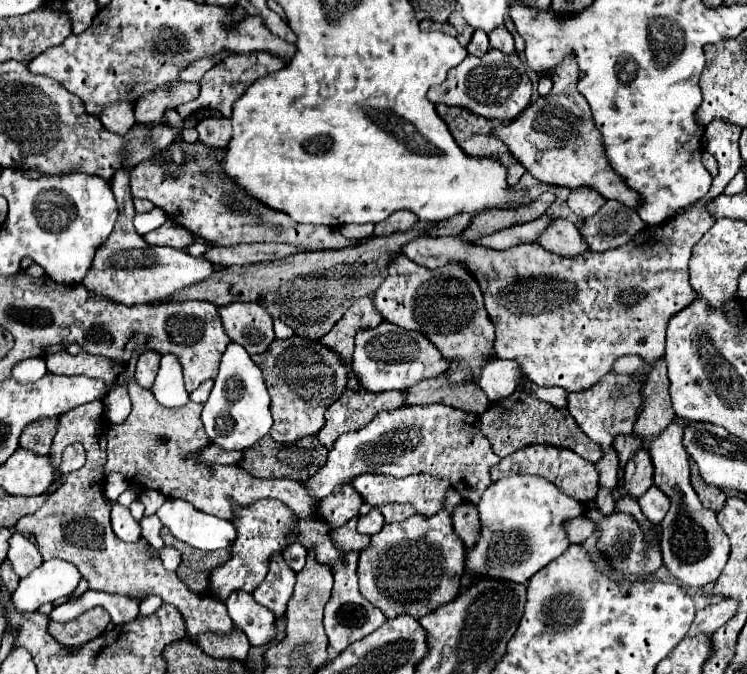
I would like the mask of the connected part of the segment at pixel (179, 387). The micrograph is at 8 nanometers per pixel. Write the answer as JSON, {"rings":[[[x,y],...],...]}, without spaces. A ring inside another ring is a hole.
{"rings":[[[167,352],[161,356],[159,372],[153,382],[151,392],[155,394],[159,404],[165,404],[169,408],[187,406],[191,402],[189,392],[183,386],[183,368],[181,368],[181,362],[175,354]]]}

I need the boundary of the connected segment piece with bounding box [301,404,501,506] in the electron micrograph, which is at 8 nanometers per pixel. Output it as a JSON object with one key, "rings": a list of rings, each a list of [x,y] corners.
{"rings":[[[401,406],[391,412],[377,414],[365,428],[341,434],[327,454],[327,462],[315,476],[301,482],[313,500],[321,500],[351,484],[361,474],[389,474],[405,478],[411,474],[429,474],[447,478],[451,488],[461,494],[463,502],[475,504],[491,486],[489,470],[501,462],[489,440],[481,436],[479,418],[449,406]]]}

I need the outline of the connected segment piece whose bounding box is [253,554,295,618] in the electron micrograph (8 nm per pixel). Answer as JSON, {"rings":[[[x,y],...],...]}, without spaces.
{"rings":[[[277,554],[269,562],[269,572],[265,580],[253,590],[253,598],[269,608],[277,618],[281,618],[287,610],[287,602],[293,594],[295,572],[285,564],[283,556]]]}

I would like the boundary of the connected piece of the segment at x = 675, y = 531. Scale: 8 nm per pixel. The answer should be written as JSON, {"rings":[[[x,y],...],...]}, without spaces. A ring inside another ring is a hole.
{"rings":[[[673,422],[651,448],[651,460],[655,468],[655,486],[671,500],[671,508],[661,522],[661,554],[667,570],[685,586],[707,586],[717,580],[725,560],[729,558],[729,538],[717,524],[713,512],[705,510],[697,492],[691,486],[689,456],[683,448],[683,424]]]}

